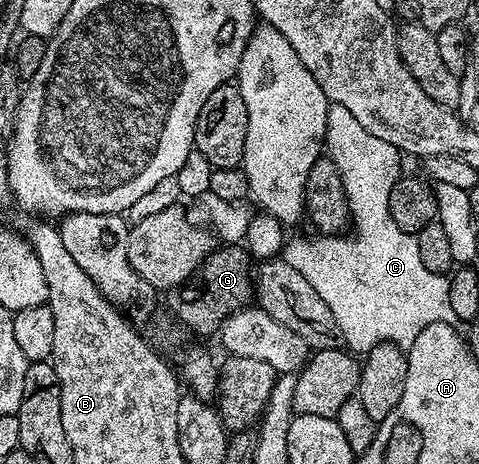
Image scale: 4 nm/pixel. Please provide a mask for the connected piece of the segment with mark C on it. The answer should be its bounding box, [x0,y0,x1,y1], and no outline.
[282,104,456,355]

